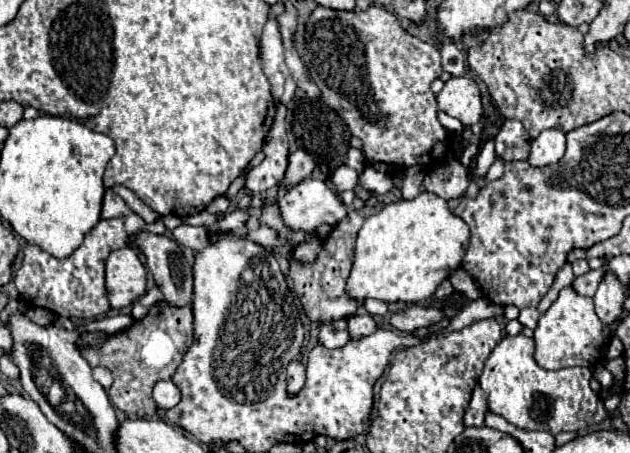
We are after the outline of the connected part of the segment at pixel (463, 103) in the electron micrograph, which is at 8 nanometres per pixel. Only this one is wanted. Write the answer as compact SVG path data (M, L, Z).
M452 77L444 83L436 101L440 111L460 119L466 127L478 123L482 117L480 89L472 77Z

